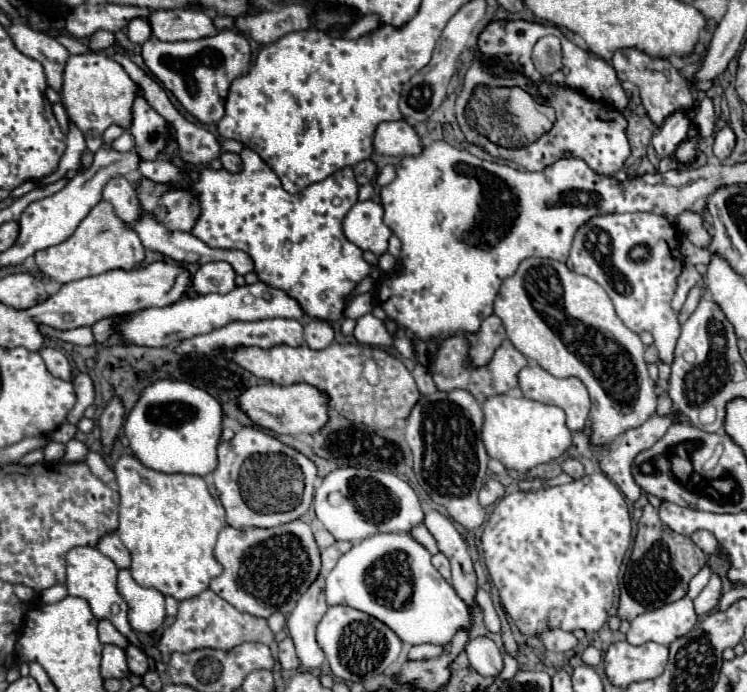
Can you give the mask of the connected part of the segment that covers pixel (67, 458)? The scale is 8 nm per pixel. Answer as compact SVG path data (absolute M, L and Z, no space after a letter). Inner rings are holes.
M75 438L67 442L67 452L63 456L63 462L81 462L85 460L85 456L87 456L87 446L83 442Z

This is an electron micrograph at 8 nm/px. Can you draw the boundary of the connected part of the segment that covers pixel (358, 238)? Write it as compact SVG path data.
M373 200L357 202L343 220L343 232L349 242L361 250L369 250L375 256L387 252L387 240L391 230L383 224L383 208Z

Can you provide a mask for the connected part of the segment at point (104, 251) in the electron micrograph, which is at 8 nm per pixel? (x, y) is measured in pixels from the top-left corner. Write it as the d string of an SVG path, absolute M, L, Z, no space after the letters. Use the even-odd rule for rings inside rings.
M101 200L83 218L83 222L73 232L73 236L69 236L61 244L49 246L35 254L35 264L39 266L39 270L59 284L67 284L87 276L97 276L115 268L131 270L139 266L143 260L145 260L145 248L137 232L133 232L133 228L129 228L121 218L117 218L113 206L107 200Z

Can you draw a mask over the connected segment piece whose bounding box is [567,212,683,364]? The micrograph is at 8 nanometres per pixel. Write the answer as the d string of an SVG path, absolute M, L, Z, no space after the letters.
M633 212L591 218L575 234L567 266L603 286L613 300L617 316L637 334L651 332L659 358L667 364L673 362L681 324L671 308L671 298L677 288L683 256L679 252L679 234L665 216Z

